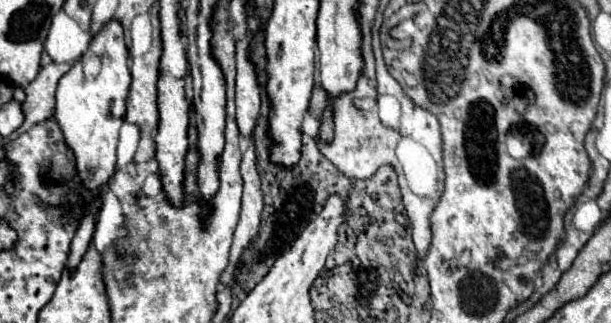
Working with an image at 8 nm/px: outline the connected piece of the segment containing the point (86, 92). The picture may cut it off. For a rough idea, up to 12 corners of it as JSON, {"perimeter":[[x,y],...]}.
{"perimeter":[[110,20],[58,82],[56,120],[92,192],[66,268],[86,254],[130,90]]}

